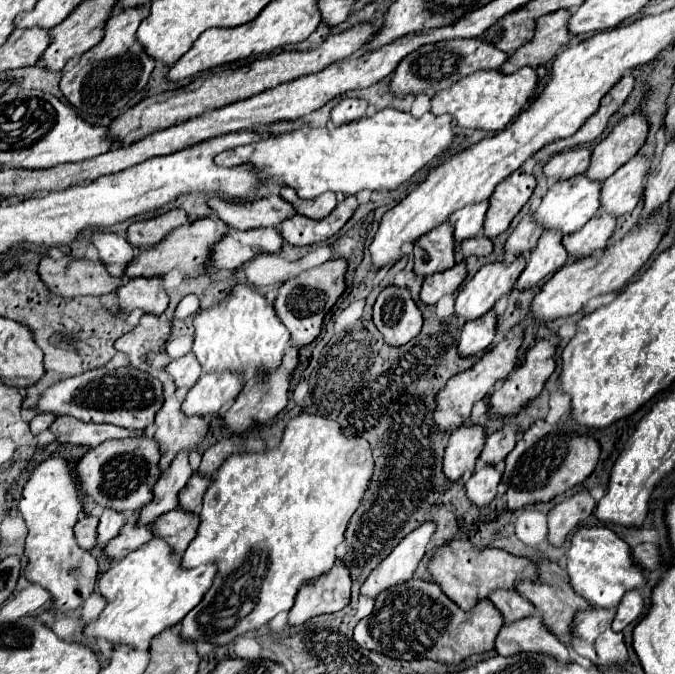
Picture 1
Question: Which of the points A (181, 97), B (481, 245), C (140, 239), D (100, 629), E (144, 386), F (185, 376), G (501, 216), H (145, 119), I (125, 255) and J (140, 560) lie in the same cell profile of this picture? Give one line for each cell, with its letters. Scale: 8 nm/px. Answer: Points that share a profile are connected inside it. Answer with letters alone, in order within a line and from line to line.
A H
B
C
D J
E
F
G
I

